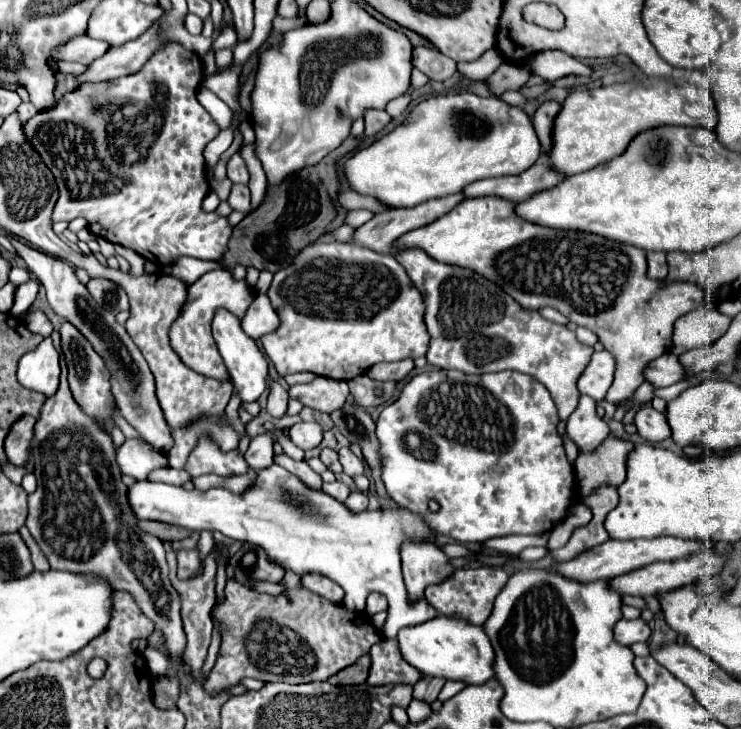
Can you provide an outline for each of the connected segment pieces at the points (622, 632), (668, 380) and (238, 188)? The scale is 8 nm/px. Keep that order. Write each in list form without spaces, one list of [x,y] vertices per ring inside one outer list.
[[[621,618],[615,624],[615,640],[625,646],[631,646],[635,642],[647,642],[649,634],[651,634],[651,630],[649,630],[647,622],[641,618],[637,618],[637,620]]]
[[[667,352],[657,360],[649,362],[647,368],[643,370],[643,376],[645,376],[645,382],[653,384],[653,388],[661,388],[661,386],[671,386],[679,382],[683,378],[683,368],[677,356]]]
[[[235,184],[231,188],[231,196],[229,196],[229,206],[237,212],[243,212],[243,214],[249,214],[251,212],[251,196],[249,196],[249,188],[247,186],[241,186],[241,184]]]

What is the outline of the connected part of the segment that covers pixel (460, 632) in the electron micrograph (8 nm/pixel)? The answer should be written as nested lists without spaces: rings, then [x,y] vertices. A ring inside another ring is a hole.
[[[439,614],[423,624],[401,628],[399,648],[403,652],[403,658],[427,676],[461,680],[465,684],[485,684],[487,680],[495,678],[495,652],[483,626],[469,624],[459,616]]]

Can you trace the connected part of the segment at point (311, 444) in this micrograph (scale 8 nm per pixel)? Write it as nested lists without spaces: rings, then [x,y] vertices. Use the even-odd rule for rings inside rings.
[[[299,422],[289,430],[289,438],[301,450],[309,450],[309,448],[317,448],[321,444],[323,430],[317,422]]]

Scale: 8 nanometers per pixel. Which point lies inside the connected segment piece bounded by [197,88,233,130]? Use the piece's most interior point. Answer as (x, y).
(219, 112)

